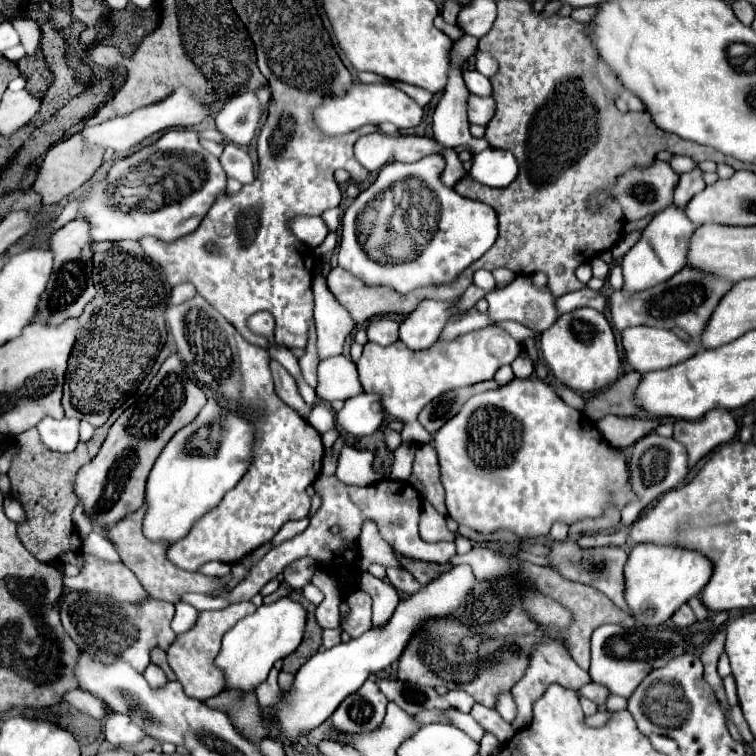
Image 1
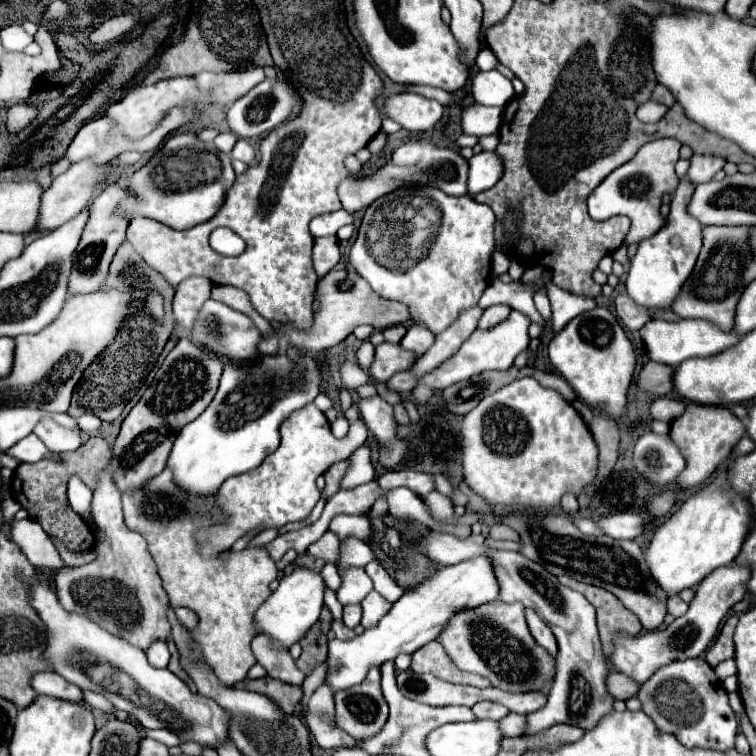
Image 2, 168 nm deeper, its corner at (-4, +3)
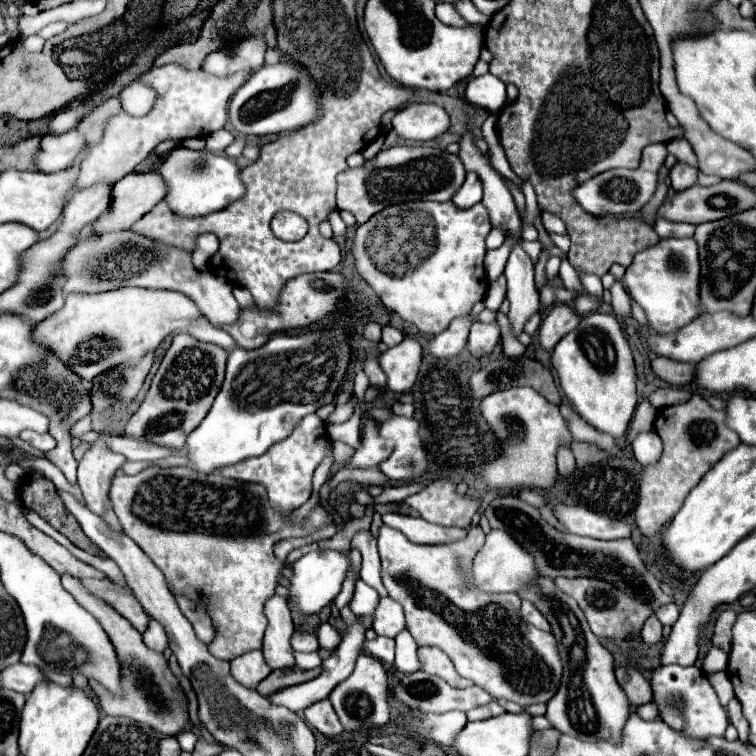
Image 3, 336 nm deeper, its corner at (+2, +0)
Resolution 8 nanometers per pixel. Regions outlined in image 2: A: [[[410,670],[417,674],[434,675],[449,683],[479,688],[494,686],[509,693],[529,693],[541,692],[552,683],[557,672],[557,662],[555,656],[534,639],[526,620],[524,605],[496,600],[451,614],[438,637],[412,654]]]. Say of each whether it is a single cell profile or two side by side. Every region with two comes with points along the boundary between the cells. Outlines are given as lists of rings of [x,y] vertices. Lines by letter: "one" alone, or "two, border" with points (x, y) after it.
A: two, border (434, 640), (441, 645), (445, 653), (459, 668), (484, 676), (491, 685)

